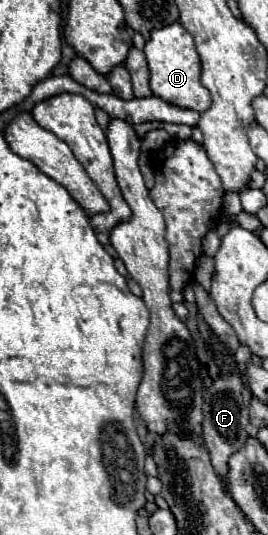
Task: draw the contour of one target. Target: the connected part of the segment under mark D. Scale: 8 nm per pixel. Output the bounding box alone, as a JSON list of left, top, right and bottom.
[144,21,210,113]

